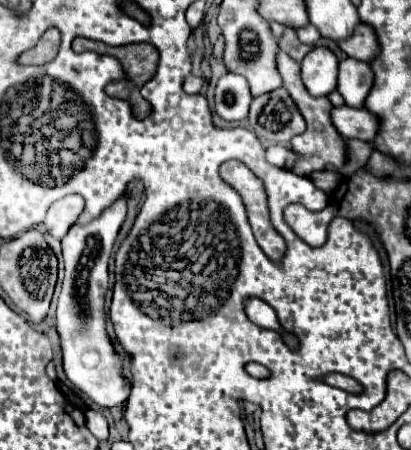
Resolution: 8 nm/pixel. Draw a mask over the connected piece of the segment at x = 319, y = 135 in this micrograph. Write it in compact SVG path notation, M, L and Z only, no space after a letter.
M281 50L277 54L277 70L279 70L281 78L283 78L283 88L291 94L293 102L297 104L299 112L303 114L303 118L307 122L307 130L301 136L291 140L291 150L297 154L297 162L295 162L295 166L291 166L291 170L295 174L309 176L311 168L325 168L327 164L335 166L337 170L343 168L343 164L345 164L345 140L339 136L339 132L335 132L335 128L331 124L331 116L329 116L331 108L333 108L331 102L327 98L315 98L315 96L311 96L307 92L307 88L301 82L301 76L299 76L301 74L299 72L299 62L289 58Z

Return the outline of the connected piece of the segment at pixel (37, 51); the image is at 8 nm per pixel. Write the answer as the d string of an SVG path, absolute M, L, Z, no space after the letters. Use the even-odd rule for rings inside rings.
M49 28L39 44L33 50L27 50L23 54L23 62L25 64L47 64L55 58L55 54L59 52L59 44L61 44L61 34L57 28Z

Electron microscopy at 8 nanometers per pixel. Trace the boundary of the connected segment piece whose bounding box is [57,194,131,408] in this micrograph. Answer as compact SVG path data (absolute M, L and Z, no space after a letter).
M121 194L111 206L105 208L95 220L87 224L75 224L61 240L65 278L57 302L57 332L63 350L63 368L67 378L85 392L97 406L113 408L129 398L131 384L121 374L119 354L113 350L105 332L105 292L109 282L109 254L117 232L127 214L127 194Z

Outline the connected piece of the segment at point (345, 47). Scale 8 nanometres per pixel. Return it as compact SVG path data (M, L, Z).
M359 24L355 28L355 34L351 34L351 38L347 38L347 42L337 42L337 44L347 56L363 60L363 62L371 62L375 58L375 54L379 52L377 36L375 36L373 28L367 24Z

